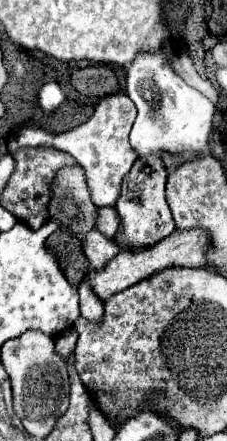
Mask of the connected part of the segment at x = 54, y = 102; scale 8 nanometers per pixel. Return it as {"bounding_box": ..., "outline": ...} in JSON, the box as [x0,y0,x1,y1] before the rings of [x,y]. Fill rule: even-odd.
{"bounding_box":[38,82,64,110],"outline":[[[46,82],[42,88],[40,88],[40,94],[38,94],[38,102],[44,110],[54,110],[58,108],[62,102],[64,102],[64,92],[60,88],[58,82]]]}

